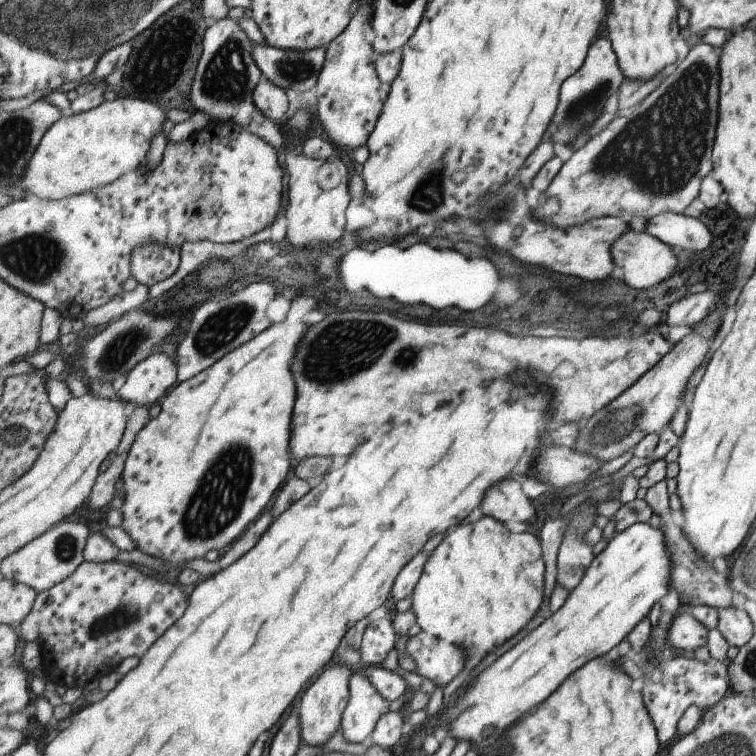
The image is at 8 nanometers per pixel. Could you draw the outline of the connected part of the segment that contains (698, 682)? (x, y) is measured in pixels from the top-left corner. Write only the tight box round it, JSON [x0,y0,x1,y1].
[643,653,732,744]

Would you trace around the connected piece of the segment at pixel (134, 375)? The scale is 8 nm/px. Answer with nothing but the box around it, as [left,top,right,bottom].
[117,350,178,407]

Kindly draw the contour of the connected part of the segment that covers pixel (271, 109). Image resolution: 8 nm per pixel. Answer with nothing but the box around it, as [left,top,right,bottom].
[255,76,290,122]

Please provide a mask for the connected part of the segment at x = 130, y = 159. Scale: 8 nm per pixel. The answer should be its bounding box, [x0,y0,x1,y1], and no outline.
[19,92,166,200]

